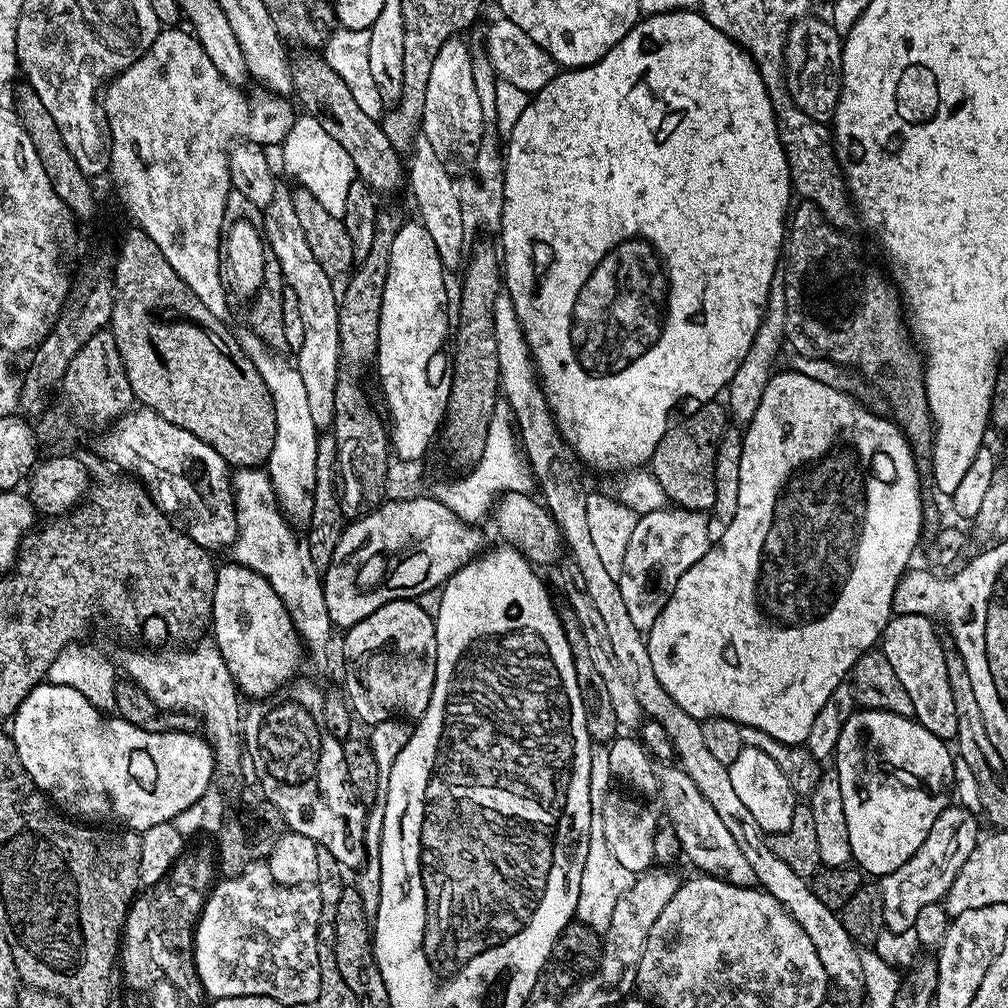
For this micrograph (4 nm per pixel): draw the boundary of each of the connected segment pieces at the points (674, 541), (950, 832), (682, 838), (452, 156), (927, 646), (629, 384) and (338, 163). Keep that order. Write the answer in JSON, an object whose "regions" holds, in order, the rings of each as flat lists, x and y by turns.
{"regions":[[[665,506,645,512,639,517,630,536,629,546,622,562,619,578,623,601,627,613,640,632,646,634,654,626,658,614,670,602,678,578,708,553,712,547,713,537,708,537,709,517,703,512,693,511,679,506]],[[964,807,945,808,942,814,938,814,938,822,930,826,926,842,922,842,922,846,918,846,916,853,902,862,898,870,879,881,885,929,894,932,910,930,914,928,915,918,922,906,943,901,954,878,958,878,958,870,962,870,962,862,970,857,970,852,982,836,978,821,978,816]],[[664,764,657,769,657,785,665,806,668,808,669,823,679,840,681,855,688,858,703,875,727,880,739,888,753,888,758,884,756,872,740,851,735,839,721,821,717,811,688,774,674,764]],[[463,39,447,40,442,50,438,50,438,58,434,58,430,82,426,82,426,106,420,127,426,140,434,146,438,158,452,174,463,174,472,167,482,139,482,107,474,86,469,45]],[[893,615,884,627,880,650,886,654,890,666,906,686,906,694,914,702,914,718,935,737,948,742,955,739,958,730,958,714,954,698,950,698,950,678,946,674,946,649,940,645,940,636,931,619,924,615]],[[681,10,678,12,659,12,656,16,644,16,637,20,635,26,613,46,597,64,588,64,585,68,573,68,561,71,546,86,542,86,540,92,535,93,529,99,522,118,518,118,514,130,506,137,506,155,504,156,504,209,498,235,502,245,502,280,506,285,506,293,513,300,514,310,517,311,518,322,525,334,525,340,529,344,532,358,536,363,536,371,539,373,539,381,543,385,544,392,548,396,549,406,552,408,553,417,557,422,558,430,563,434,569,446,590,469,597,468,600,472,612,472,620,474,625,470,640,470,651,461,654,450,658,450,658,442,669,430,670,421,673,419,672,411,683,402,687,396,697,396,697,401,712,402,716,396,727,389,728,384,734,378,734,370,746,358,754,338,758,334,758,326,764,317,764,307,768,305,768,295,772,280,778,274,776,263,781,263,782,249,786,244,786,221,790,216,790,205,794,200,792,187,792,175,786,158,786,150,780,141,780,131,776,125,774,106,770,102,770,94,762,82,762,74,751,56,722,30,718,30,708,19,696,10]],[[300,114,295,117,290,134,284,139,284,168,297,180,299,187,313,196,330,214,343,217,346,198,353,192,352,183,358,179,350,155,326,134,320,122,312,116]]]}

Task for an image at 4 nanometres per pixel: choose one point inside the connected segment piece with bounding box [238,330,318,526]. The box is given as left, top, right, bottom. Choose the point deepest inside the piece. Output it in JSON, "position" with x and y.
{"position":[290,466]}

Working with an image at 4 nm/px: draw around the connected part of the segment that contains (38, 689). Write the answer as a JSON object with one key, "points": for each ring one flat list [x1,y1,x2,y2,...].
{"points":[[47,682,37,684,30,695,16,708,16,715,11,717,10,720,11,724,10,735,14,746,18,750,18,758,26,770,26,774,30,774,30,778,36,783,36,787,50,798,53,805,59,806,69,817,79,818,84,822,117,820,120,823,117,825,128,830,143,830,150,826,167,824,175,821,176,816,182,814,182,810,194,806,194,802,198,802,198,798,202,798,202,794,209,792,213,787,212,776,217,775,216,760,212,756,212,745,208,743,203,735,196,732,151,732,150,730,142,730,138,726,120,719,119,715,105,714,103,711,96,709,78,690,71,689,70,686,54,685]]}

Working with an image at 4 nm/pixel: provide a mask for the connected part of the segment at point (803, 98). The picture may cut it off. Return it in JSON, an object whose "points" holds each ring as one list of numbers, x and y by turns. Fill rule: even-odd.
{"points":[[812,19,798,20,789,27,788,39,784,45,784,58,790,65,791,75,792,72,796,75,796,84,800,87,791,89,792,99,803,112,816,116,821,114,820,112,831,113,840,97,842,36,827,19]]}

